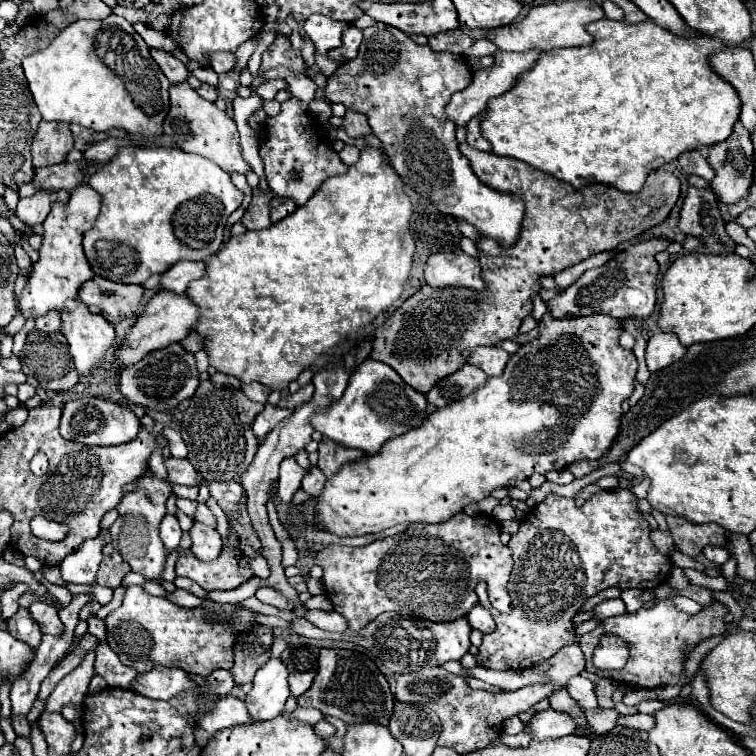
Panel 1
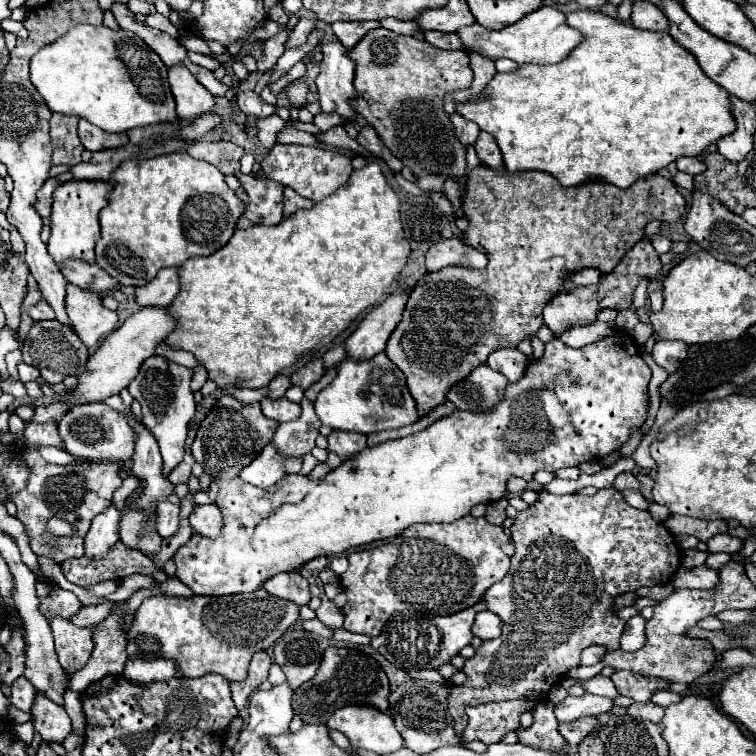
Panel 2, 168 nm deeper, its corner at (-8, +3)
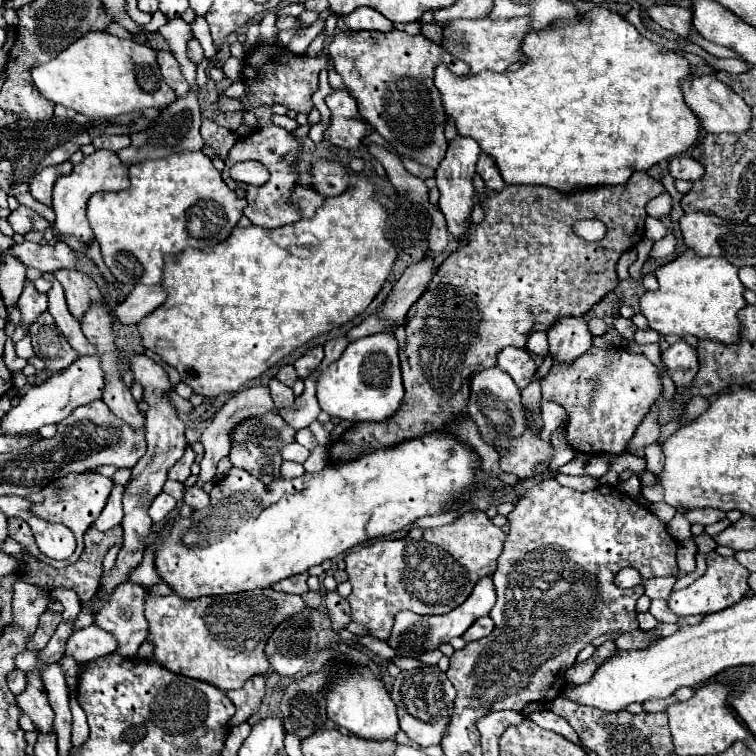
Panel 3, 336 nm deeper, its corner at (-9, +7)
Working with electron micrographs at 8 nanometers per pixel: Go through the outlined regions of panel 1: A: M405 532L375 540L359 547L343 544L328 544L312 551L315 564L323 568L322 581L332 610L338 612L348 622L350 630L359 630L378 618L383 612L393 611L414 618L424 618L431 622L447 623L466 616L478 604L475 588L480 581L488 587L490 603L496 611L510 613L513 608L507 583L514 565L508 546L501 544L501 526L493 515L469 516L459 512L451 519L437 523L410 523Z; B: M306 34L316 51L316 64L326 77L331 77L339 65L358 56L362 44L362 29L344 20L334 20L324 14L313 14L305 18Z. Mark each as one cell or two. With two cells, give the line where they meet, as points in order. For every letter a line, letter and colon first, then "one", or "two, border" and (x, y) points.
A: one
B: two, border (352, 25), (342, 34), (341, 43), (326, 54), (329, 59), (340, 63)

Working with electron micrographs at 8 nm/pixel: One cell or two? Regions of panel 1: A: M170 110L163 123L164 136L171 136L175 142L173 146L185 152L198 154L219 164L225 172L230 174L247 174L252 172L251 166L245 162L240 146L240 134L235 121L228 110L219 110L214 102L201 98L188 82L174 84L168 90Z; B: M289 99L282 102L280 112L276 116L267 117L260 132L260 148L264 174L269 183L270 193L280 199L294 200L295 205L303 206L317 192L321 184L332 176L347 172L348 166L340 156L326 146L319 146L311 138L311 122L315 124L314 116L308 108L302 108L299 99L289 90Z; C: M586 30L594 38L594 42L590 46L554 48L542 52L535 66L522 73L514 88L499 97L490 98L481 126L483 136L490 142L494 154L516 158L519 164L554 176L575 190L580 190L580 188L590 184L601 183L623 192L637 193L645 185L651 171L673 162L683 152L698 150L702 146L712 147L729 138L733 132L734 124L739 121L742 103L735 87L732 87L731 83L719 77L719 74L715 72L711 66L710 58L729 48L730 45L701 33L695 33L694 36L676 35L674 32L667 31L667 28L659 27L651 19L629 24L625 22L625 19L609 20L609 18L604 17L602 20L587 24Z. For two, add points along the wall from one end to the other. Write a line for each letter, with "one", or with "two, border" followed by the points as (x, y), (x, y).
A: one
B: one
C: one

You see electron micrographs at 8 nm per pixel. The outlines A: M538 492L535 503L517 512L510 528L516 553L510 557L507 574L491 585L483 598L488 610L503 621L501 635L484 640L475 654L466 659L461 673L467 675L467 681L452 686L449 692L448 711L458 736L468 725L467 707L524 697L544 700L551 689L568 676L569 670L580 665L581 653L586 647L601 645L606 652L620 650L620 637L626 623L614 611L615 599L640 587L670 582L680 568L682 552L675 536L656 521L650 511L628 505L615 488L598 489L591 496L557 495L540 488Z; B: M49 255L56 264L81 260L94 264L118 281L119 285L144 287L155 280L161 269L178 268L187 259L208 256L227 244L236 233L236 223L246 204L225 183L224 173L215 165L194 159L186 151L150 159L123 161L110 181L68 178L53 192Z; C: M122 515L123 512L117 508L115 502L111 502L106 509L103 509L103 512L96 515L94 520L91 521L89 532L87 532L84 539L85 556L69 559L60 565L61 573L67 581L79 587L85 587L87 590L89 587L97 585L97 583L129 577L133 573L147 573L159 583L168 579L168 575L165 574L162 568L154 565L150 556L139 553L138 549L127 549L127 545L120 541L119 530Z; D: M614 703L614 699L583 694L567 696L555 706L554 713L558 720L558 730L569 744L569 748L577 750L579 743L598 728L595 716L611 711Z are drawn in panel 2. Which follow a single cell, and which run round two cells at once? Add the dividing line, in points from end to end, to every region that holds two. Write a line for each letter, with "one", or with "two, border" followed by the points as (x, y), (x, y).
A: one
B: two, border (110, 181), (106, 203), (97, 216), (96, 261)
C: two, border (119, 541), (98, 559), (84, 557)
D: two, border (594, 716), (586, 715), (574, 720), (558, 722)

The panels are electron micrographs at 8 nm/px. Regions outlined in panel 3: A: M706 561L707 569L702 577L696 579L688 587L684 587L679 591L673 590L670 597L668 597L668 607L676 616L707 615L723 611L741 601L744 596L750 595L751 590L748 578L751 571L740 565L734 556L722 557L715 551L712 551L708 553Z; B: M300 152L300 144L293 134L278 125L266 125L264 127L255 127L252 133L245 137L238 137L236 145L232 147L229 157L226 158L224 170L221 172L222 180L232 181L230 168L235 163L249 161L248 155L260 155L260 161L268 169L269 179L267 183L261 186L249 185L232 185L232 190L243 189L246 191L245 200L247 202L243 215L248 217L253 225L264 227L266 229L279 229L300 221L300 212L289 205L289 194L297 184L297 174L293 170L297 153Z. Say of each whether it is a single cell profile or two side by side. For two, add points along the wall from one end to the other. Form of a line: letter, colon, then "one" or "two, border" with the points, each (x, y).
A: one
B: one

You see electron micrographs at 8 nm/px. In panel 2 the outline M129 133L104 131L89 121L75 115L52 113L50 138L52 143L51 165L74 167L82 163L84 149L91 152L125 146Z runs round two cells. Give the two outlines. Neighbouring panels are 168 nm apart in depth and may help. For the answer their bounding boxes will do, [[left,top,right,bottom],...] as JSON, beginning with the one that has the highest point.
[[50,113,83,167],[78,118,130,152]]

